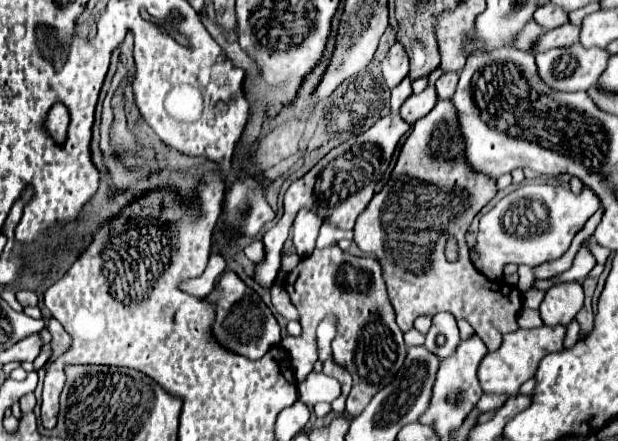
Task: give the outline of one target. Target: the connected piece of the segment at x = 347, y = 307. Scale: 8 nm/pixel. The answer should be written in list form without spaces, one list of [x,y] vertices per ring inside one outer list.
[[[339,245],[317,249],[287,275],[283,287],[289,293],[291,303],[299,311],[303,333],[301,337],[283,339],[281,347],[287,349],[291,357],[295,379],[305,379],[319,355],[315,337],[317,323],[327,311],[333,311],[339,317],[339,331],[331,343],[333,361],[347,369],[353,377],[353,389],[347,397],[347,413],[351,417],[357,417],[363,407],[367,407],[375,391],[381,391],[397,375],[399,367],[403,365],[407,347],[403,343],[403,331],[395,323],[395,311],[387,299],[379,261],[365,261],[363,257],[359,257],[347,259],[347,263],[343,263],[345,255],[349,253],[341,251]]]

